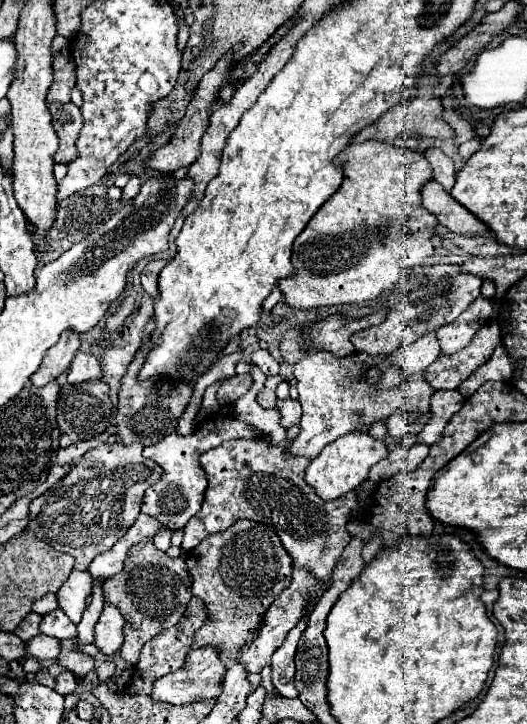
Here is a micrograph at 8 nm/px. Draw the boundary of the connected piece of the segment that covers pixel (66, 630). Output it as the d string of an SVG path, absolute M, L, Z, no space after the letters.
M55 609L55 611L47 613L43 617L39 629L41 629L41 633L51 635L55 639L75 639L77 637L75 625L69 621L69 617L61 609Z

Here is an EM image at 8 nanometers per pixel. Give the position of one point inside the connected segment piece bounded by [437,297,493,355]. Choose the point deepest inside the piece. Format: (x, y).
(454, 336)

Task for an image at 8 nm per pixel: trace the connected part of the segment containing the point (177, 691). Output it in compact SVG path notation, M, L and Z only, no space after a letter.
M193 649L187 655L187 663L183 669L169 673L155 681L153 699L167 701L173 705L183 705L183 703L191 703L195 699L217 697L221 693L223 677L225 677L225 665L221 665L221 659L217 657L217 653L213 653L213 649Z

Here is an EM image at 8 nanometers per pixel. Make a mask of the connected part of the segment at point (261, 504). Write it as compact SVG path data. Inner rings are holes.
M259 437L231 439L199 457L209 485L201 511L183 527L185 553L195 549L205 537L225 531L235 521L251 519L275 529L293 559L293 567L305 569L323 585L331 585L333 567L351 539L345 525L349 513L357 507L357 491L349 491L331 501L321 499L315 489L305 483L305 467L311 459L289 455L291 443L293 439L283 439L277 445Z

